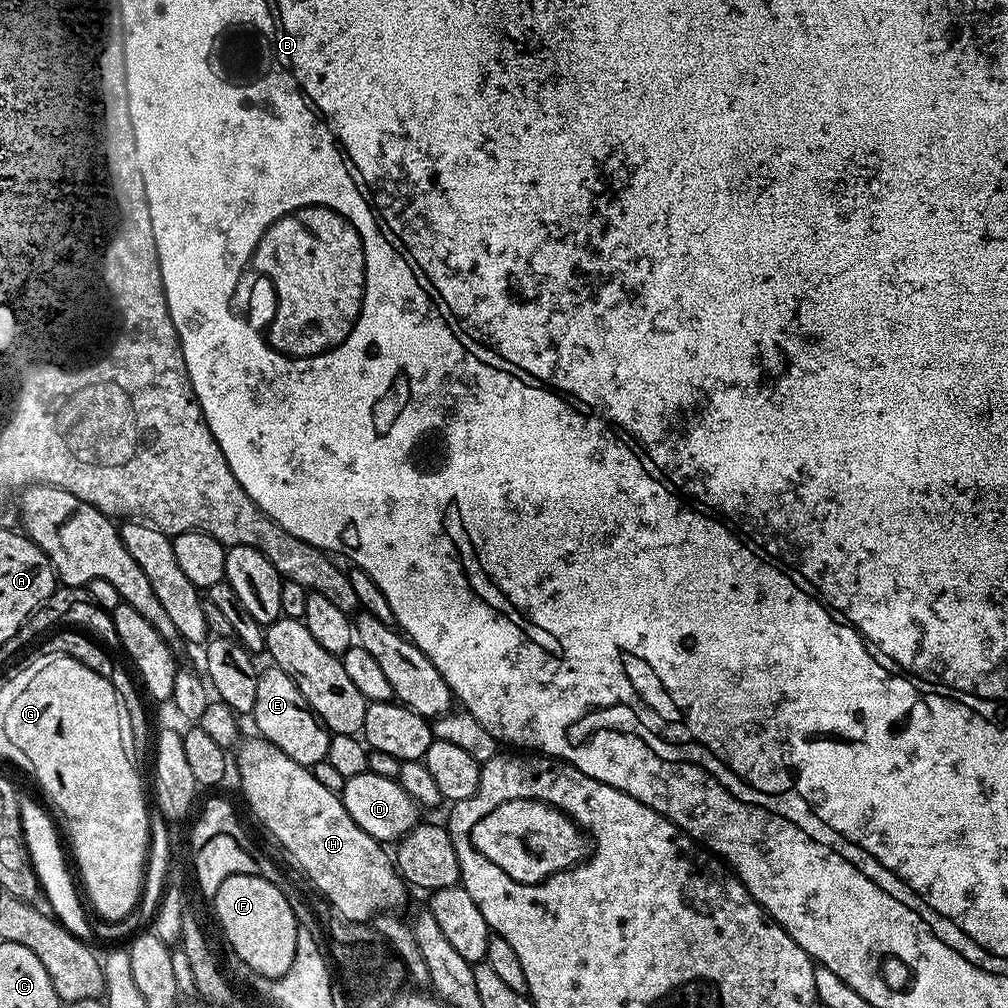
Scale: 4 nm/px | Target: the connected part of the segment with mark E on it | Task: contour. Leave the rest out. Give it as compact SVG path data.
M268 666L268 669L260 672L250 720L256 723L256 728L260 731L257 733L263 739L269 740L275 748L282 750L282 754L294 758L294 762L305 766L327 761L328 753L333 747L333 737L315 710L306 702L302 690L298 690L295 682L275 666Z

